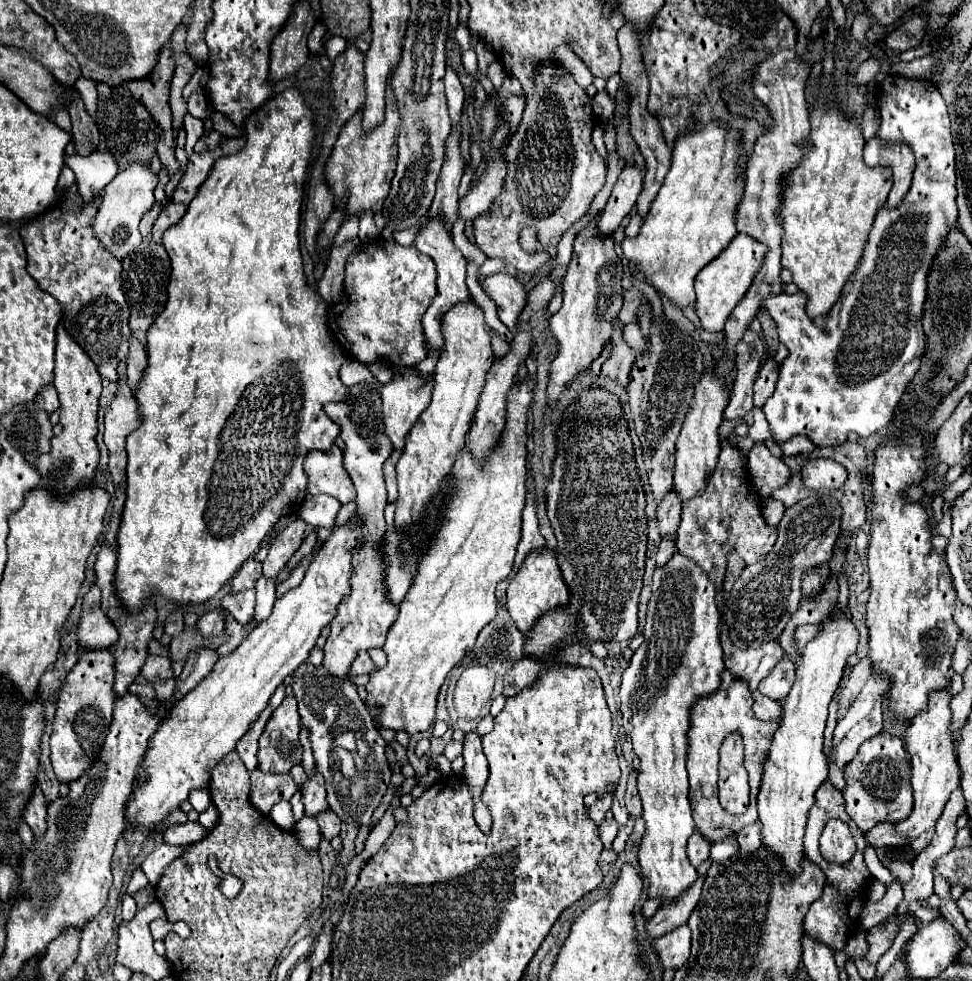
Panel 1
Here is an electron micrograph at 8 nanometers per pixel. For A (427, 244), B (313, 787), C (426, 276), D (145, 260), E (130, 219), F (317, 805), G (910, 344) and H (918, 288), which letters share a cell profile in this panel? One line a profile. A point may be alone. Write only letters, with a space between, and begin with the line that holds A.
A
B F
C
D
E
G H

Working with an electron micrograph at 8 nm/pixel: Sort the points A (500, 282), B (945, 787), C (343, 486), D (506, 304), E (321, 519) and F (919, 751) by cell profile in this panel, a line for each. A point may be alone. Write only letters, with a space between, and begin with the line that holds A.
A D
B F
C
E

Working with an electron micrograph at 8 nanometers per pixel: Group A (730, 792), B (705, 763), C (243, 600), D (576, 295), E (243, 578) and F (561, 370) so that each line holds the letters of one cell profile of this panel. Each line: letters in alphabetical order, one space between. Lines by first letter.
A
B
C
D F
E

